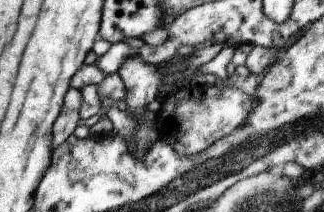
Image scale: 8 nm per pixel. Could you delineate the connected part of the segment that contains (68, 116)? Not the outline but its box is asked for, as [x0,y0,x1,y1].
[52,89,82,147]

